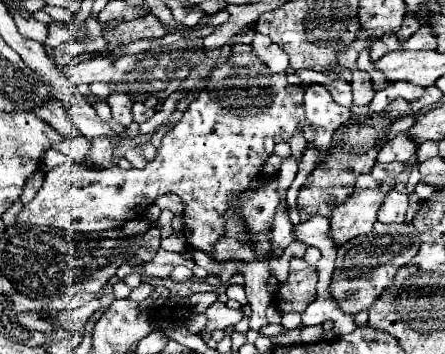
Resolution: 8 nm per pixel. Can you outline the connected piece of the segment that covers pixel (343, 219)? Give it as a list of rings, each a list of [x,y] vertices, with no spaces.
[[[395,175],[381,181],[377,189],[363,189],[355,191],[345,199],[345,203],[339,203],[333,207],[331,213],[331,237],[337,245],[347,243],[349,239],[357,235],[367,235],[373,229],[373,223],[377,221],[377,209],[381,207],[381,201],[385,199],[385,193],[395,189]]]

